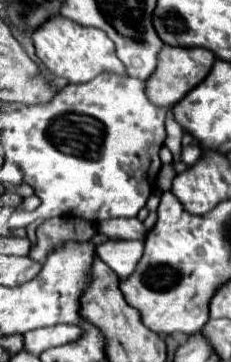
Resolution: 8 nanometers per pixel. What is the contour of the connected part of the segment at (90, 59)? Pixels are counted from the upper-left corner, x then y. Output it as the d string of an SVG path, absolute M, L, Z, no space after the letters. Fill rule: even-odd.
M57 16L53 20L47 20L35 34L33 44L37 58L47 68L49 74L65 78L69 84L89 82L95 76L103 72L113 72L117 76L127 76L127 70L123 68L123 62L115 54L115 46L109 40L109 36L99 28L87 28L81 24L75 24L63 16Z

